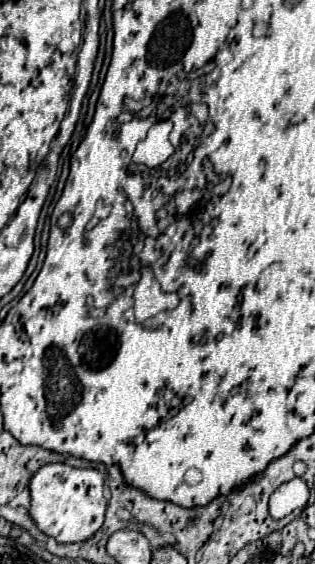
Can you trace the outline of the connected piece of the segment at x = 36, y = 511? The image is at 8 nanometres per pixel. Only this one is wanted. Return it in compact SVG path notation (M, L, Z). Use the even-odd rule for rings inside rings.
M45 464L29 480L31 494L29 516L41 532L53 536L57 542L71 544L89 540L103 524L107 498L105 498L107 472L95 468L73 468L67 464Z

